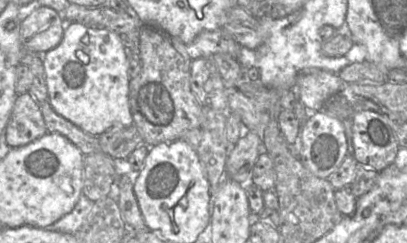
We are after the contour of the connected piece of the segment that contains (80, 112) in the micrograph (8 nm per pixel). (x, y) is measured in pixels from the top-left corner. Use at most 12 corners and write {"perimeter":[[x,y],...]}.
{"perimeter":[[66,22],[48,101],[86,133],[130,126],[118,33]]}

